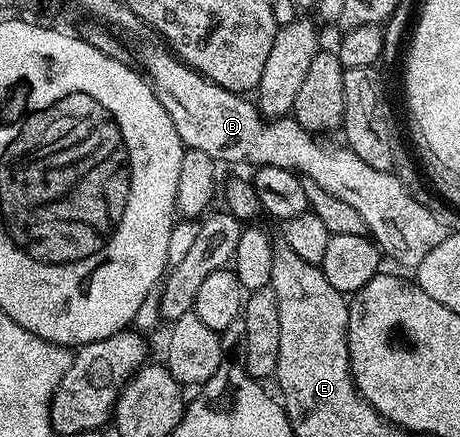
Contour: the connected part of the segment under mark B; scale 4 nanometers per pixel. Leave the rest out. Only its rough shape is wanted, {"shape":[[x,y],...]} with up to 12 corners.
{"shape":[[164,47],[139,60],[184,149],[272,164],[365,218],[418,266],[443,241],[428,206],[294,118],[264,119]]}

